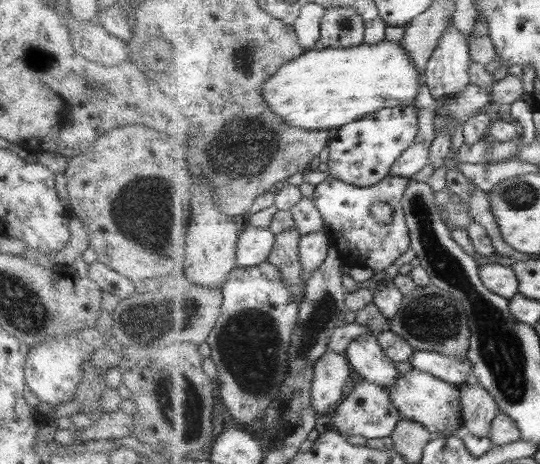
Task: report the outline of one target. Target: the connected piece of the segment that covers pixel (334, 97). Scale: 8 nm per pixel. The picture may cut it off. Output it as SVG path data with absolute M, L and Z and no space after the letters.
M385 40L379 44L363 43L352 48L319 46L307 50L301 57L283 65L273 77L265 81L263 96L271 112L281 116L285 124L305 130L338 131L341 126L361 120L383 108L395 108L401 104L414 105L415 96L419 94L419 86L422 82L426 84L426 79L402 45L401 41Z

